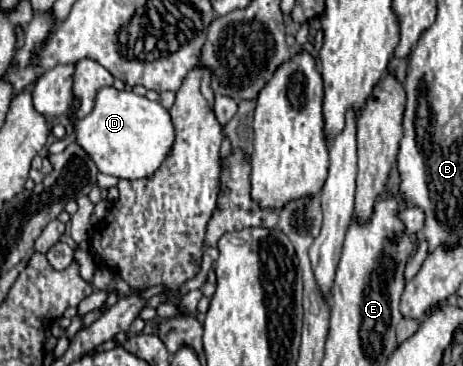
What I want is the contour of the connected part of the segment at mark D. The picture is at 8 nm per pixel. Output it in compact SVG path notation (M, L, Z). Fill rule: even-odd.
M113 86L101 88L93 112L83 120L73 122L73 126L77 132L77 144L93 158L99 172L125 180L151 178L151 174L155 174L155 170L167 160L175 142L171 116L159 102L151 102L135 92L119 92Z

